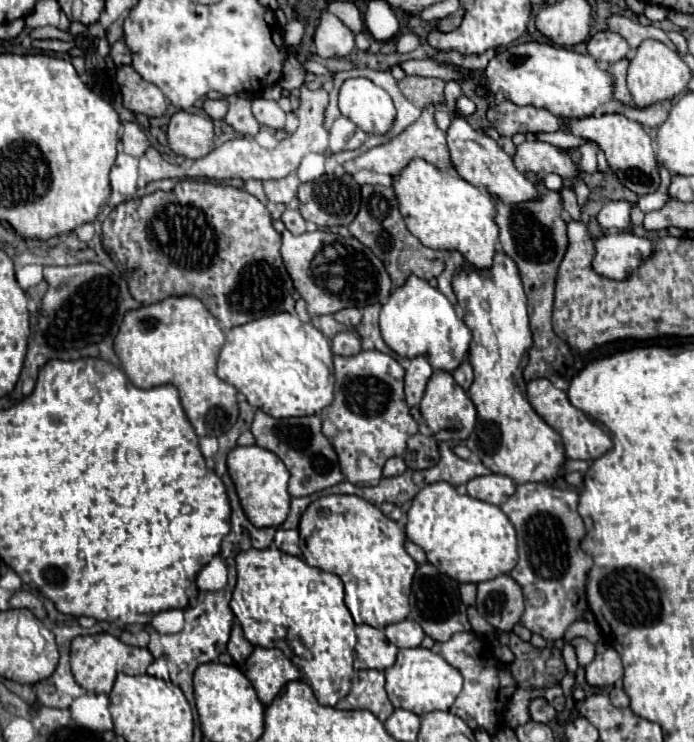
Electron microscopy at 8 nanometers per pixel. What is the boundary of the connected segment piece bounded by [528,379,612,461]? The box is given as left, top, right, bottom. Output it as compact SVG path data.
M532 379L528 383L528 399L534 407L534 411L550 425L554 427L564 443L566 449L566 457L568 459L582 459L582 461L594 461L598 457L602 457L606 451L612 449L612 439L610 435L600 429L596 423L592 423L586 413L582 413L580 409L572 407L572 403L568 401L566 393L556 389L548 379Z

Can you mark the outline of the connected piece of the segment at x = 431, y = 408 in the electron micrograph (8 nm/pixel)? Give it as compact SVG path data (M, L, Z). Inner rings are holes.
M440 369L432 373L432 379L426 385L426 393L420 401L420 413L438 441L466 439L472 433L474 423L476 423L476 407L470 395L454 381L452 373L440 371Z

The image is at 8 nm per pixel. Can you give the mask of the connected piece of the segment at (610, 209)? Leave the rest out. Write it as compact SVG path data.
M610 201L598 213L598 223L604 231L624 231L630 227L630 203L628 201Z

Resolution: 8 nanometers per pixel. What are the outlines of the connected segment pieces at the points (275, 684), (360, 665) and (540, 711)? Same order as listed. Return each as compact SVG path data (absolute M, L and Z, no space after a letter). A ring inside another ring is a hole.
M256 647L246 661L246 677L256 689L258 699L270 705L286 683L300 679L300 671L280 649Z
M357 625L356 637L357 643L354 649L356 670L384 671L394 665L398 647L394 647L380 629L374 629L370 625Z
M534 699L530 703L530 717L532 717L532 721L548 725L550 721L556 719L556 709L546 699Z

